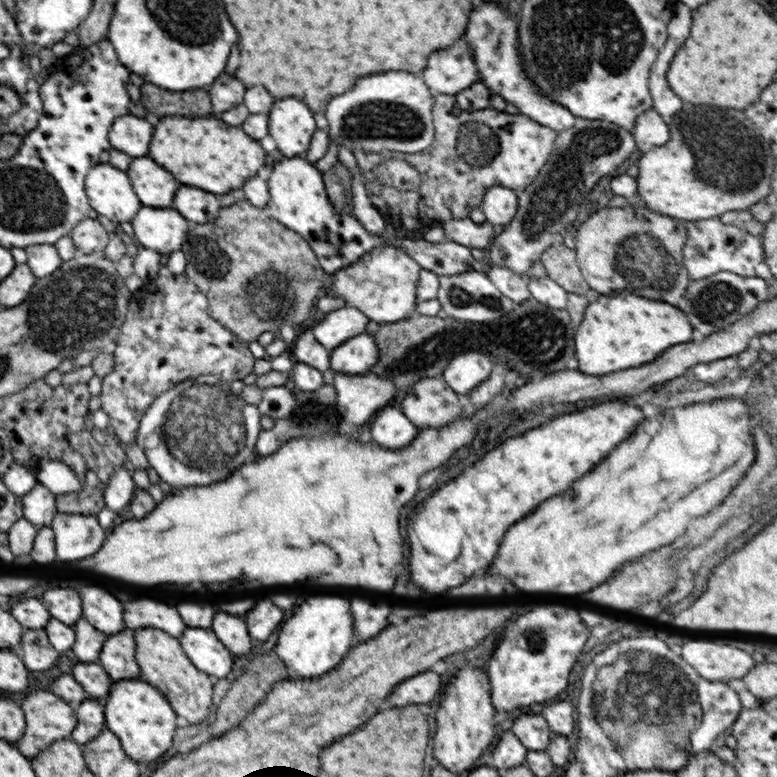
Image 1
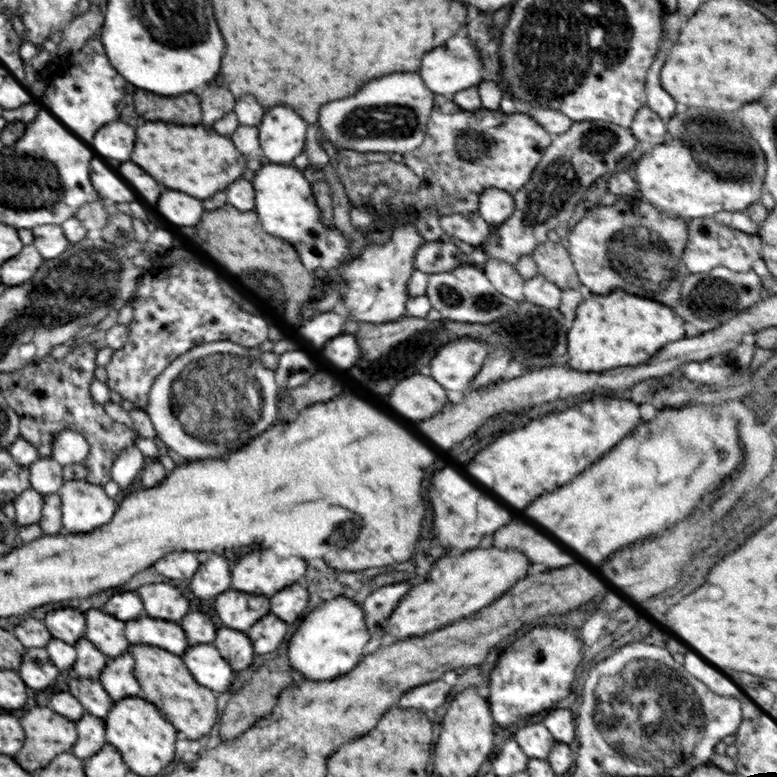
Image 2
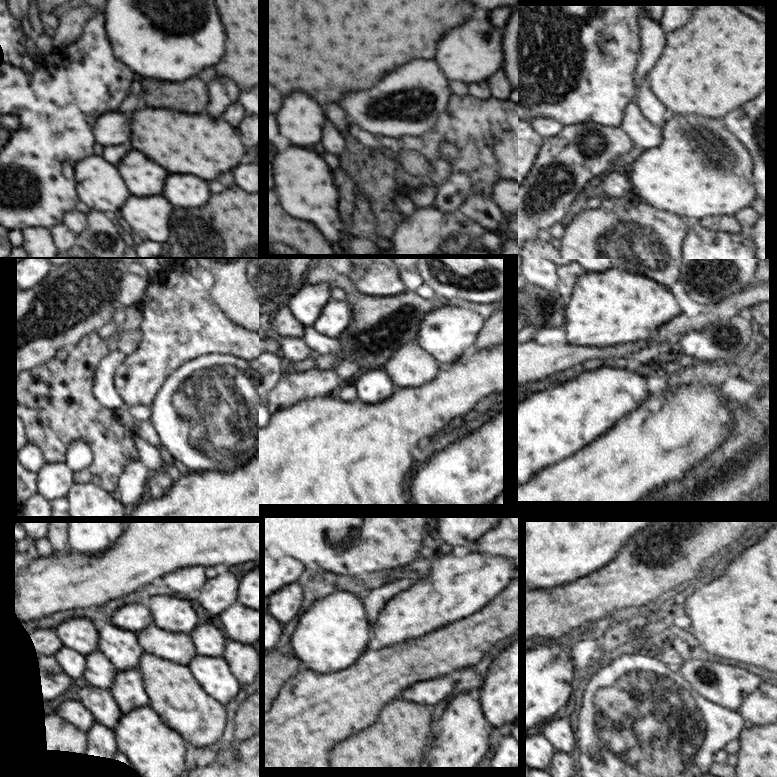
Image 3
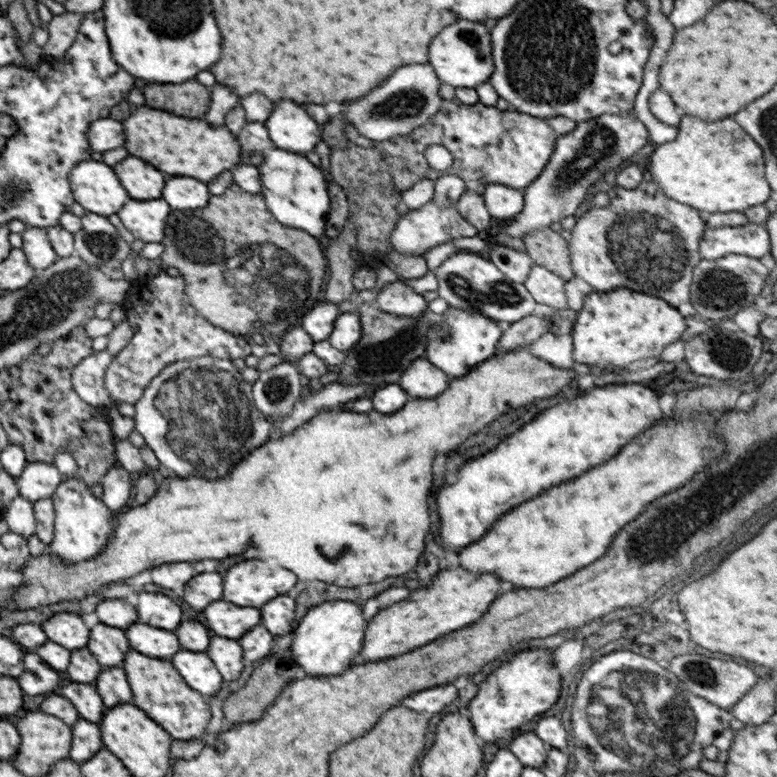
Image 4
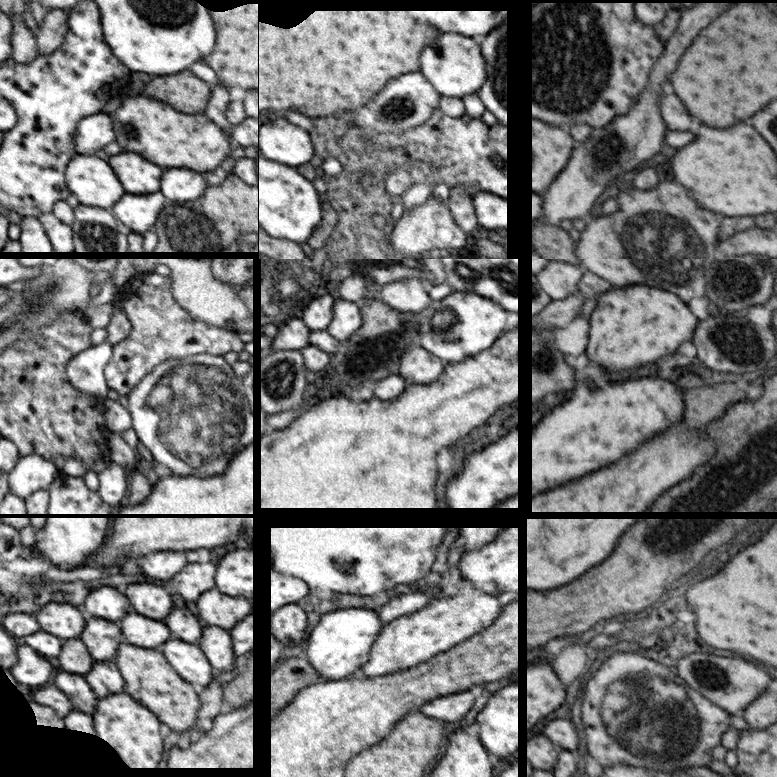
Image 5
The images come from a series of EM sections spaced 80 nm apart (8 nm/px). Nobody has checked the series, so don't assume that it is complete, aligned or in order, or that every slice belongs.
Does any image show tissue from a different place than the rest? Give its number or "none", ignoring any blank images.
none

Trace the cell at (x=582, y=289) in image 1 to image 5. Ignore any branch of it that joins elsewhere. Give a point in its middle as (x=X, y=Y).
(x=559, y=251)

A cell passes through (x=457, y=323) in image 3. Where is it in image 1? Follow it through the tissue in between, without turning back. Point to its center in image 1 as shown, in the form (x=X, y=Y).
(x=465, y=371)

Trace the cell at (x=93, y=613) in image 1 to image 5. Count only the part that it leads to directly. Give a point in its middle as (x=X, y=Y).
(x=102, y=637)

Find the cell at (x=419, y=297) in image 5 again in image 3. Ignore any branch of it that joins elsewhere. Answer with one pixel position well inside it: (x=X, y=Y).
(x=419, y=237)

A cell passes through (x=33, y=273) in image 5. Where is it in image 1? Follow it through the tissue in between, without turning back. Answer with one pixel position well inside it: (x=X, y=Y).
(x=14, y=290)

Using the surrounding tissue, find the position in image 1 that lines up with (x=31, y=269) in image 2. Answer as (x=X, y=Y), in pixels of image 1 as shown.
(x=24, y=288)

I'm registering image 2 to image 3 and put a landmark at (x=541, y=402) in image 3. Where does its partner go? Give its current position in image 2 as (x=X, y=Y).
(x=540, y=430)

